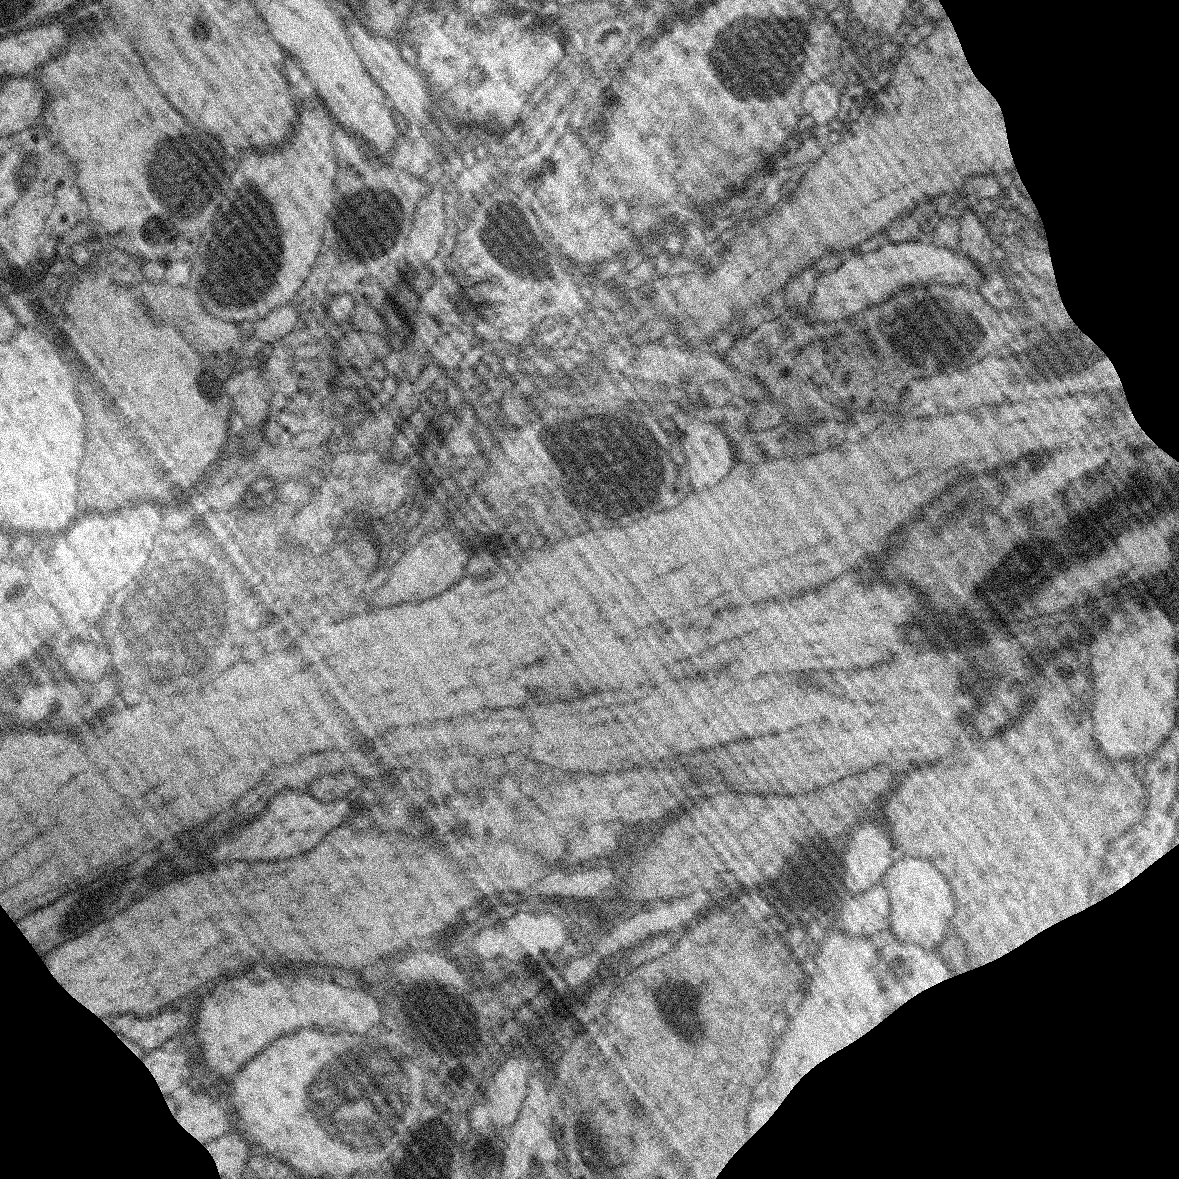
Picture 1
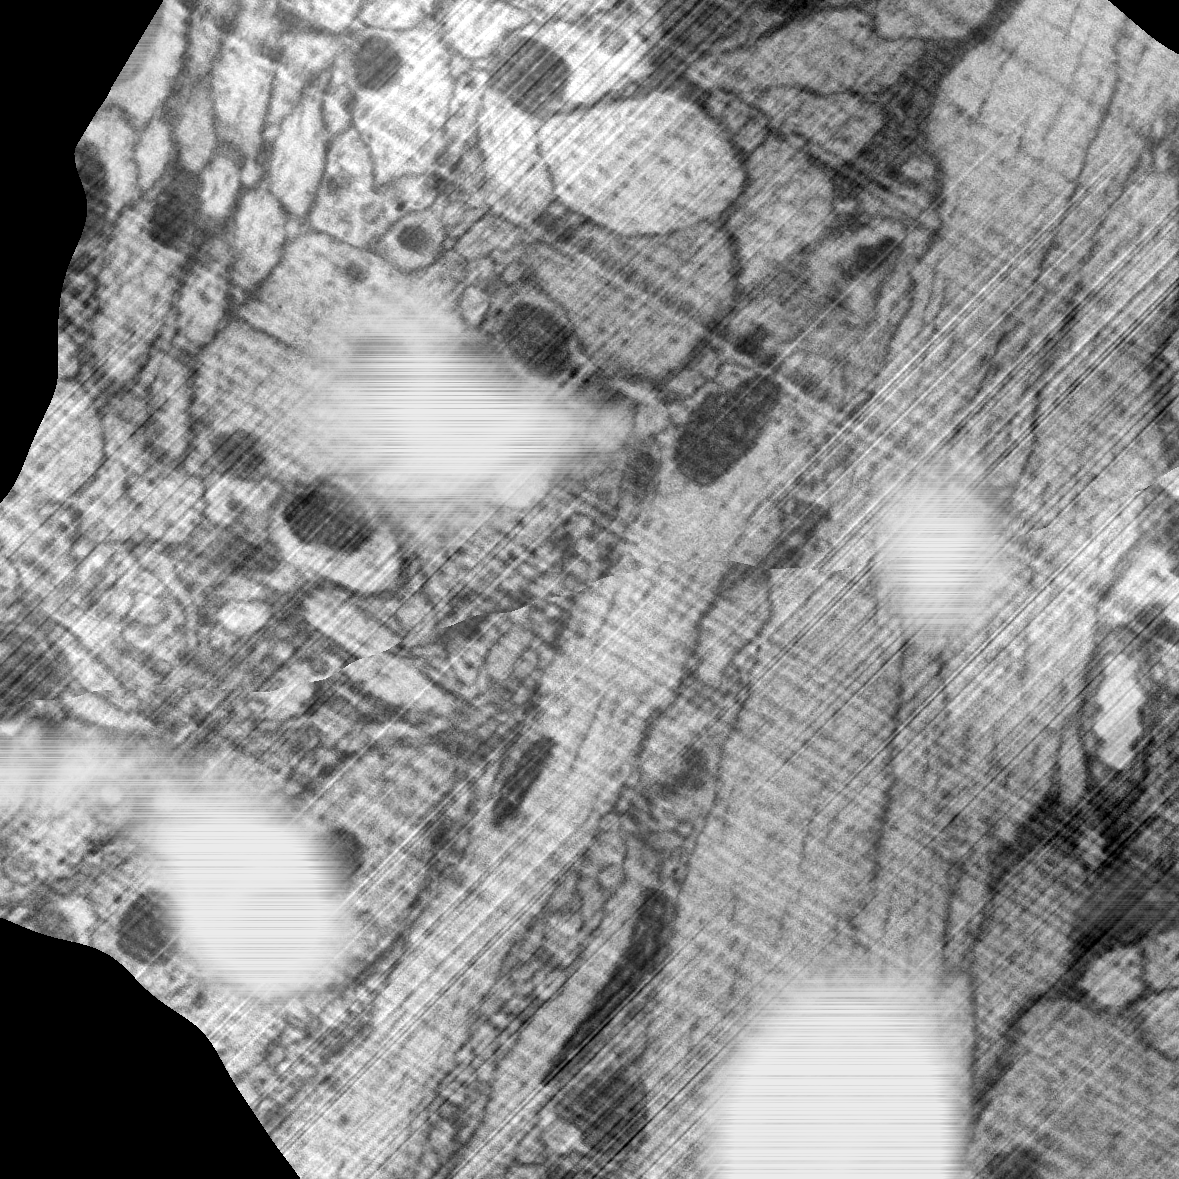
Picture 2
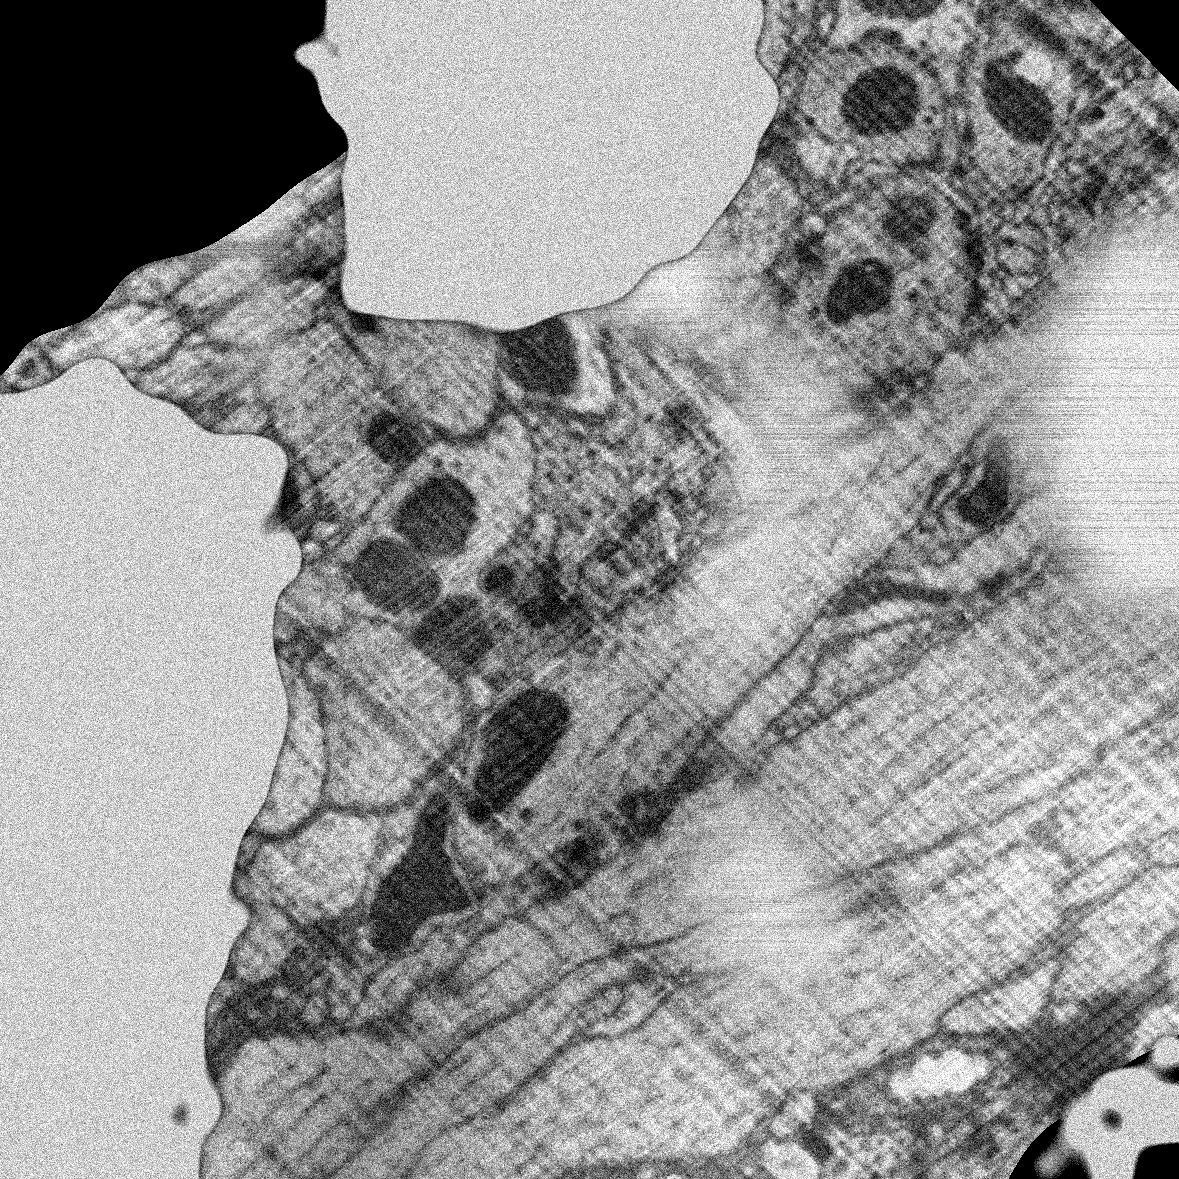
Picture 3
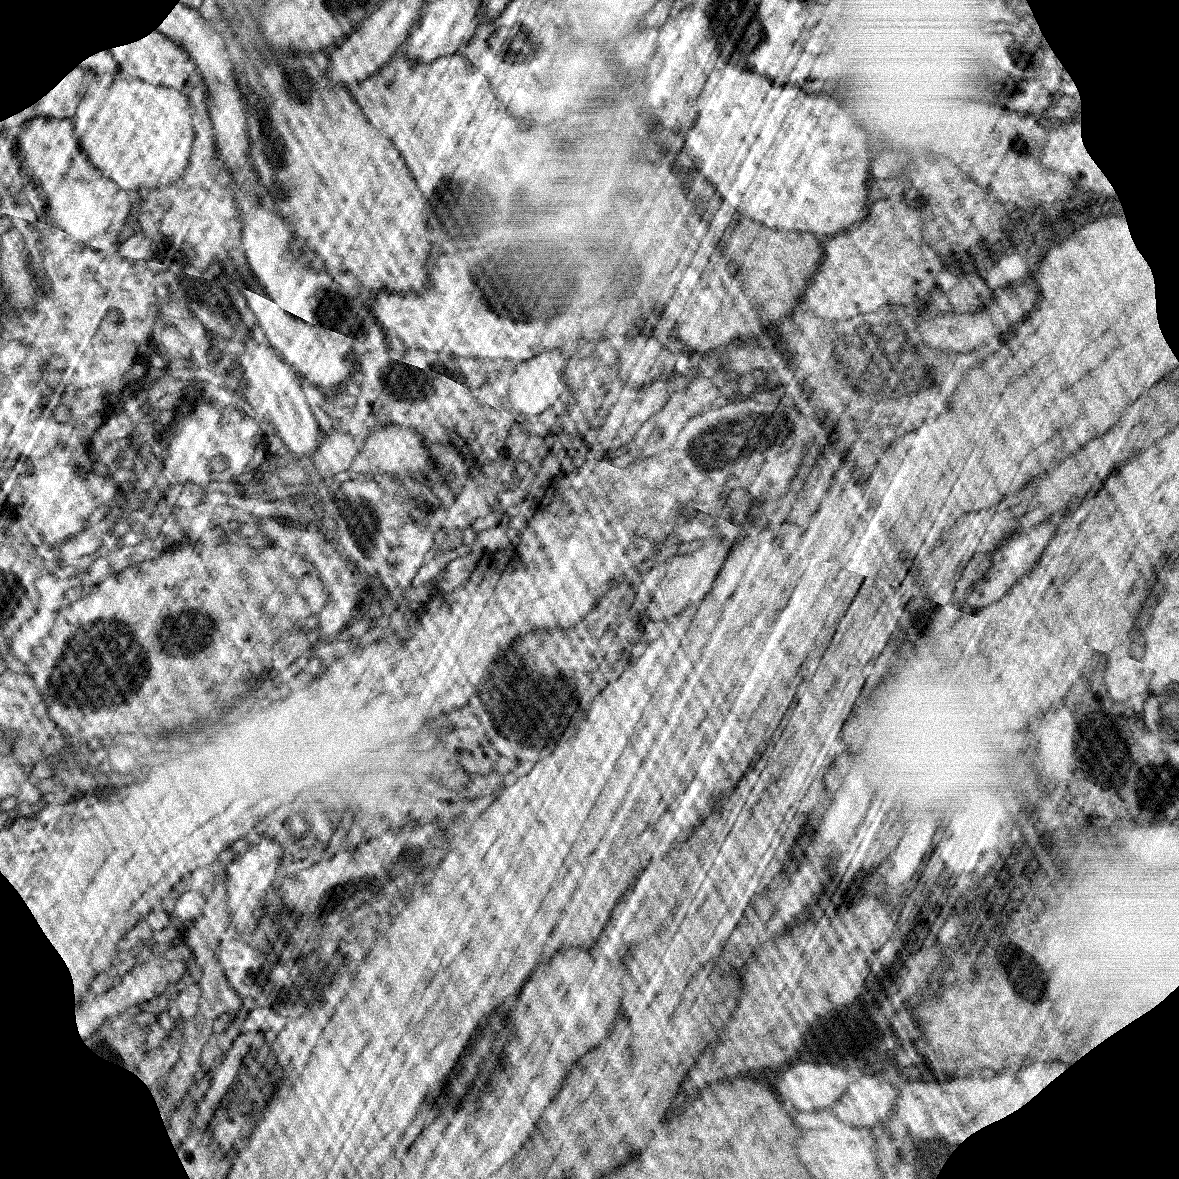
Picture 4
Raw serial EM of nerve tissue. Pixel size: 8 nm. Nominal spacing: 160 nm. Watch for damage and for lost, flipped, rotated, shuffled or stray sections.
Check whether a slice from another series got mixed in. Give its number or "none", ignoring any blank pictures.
none

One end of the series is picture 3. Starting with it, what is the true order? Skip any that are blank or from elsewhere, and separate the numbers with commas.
3, 2, 4, 1

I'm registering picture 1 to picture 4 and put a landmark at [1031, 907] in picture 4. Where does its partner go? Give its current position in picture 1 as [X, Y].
[626, 1007]

